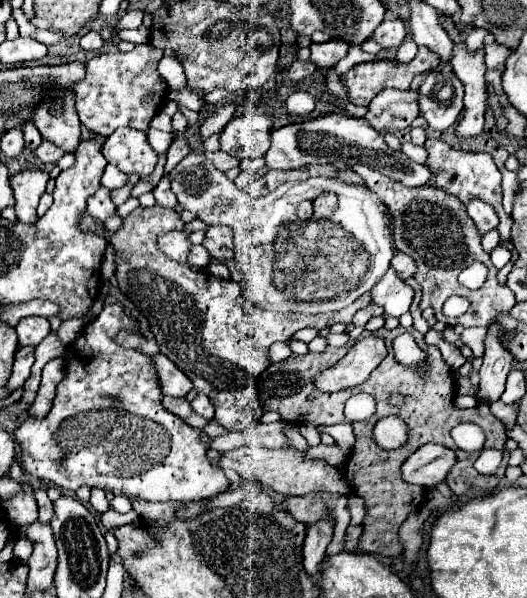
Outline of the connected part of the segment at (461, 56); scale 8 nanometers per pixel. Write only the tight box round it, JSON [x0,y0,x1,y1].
[443,17,487,139]

